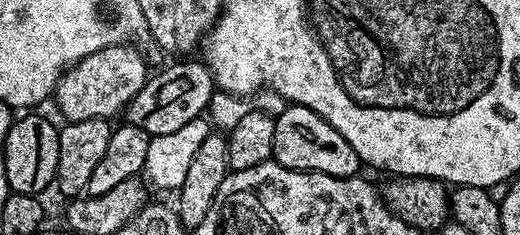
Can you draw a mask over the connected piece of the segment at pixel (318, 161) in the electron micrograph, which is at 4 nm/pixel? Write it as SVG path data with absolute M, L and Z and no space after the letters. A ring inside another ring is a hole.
M294 104L288 105L287 110L275 118L271 158L290 170L307 170L310 174L328 174L334 178L354 178L361 169L357 152L353 152L353 144L349 144L349 140L345 140L345 136L341 136L341 132L337 132L337 128L329 125L317 112Z

